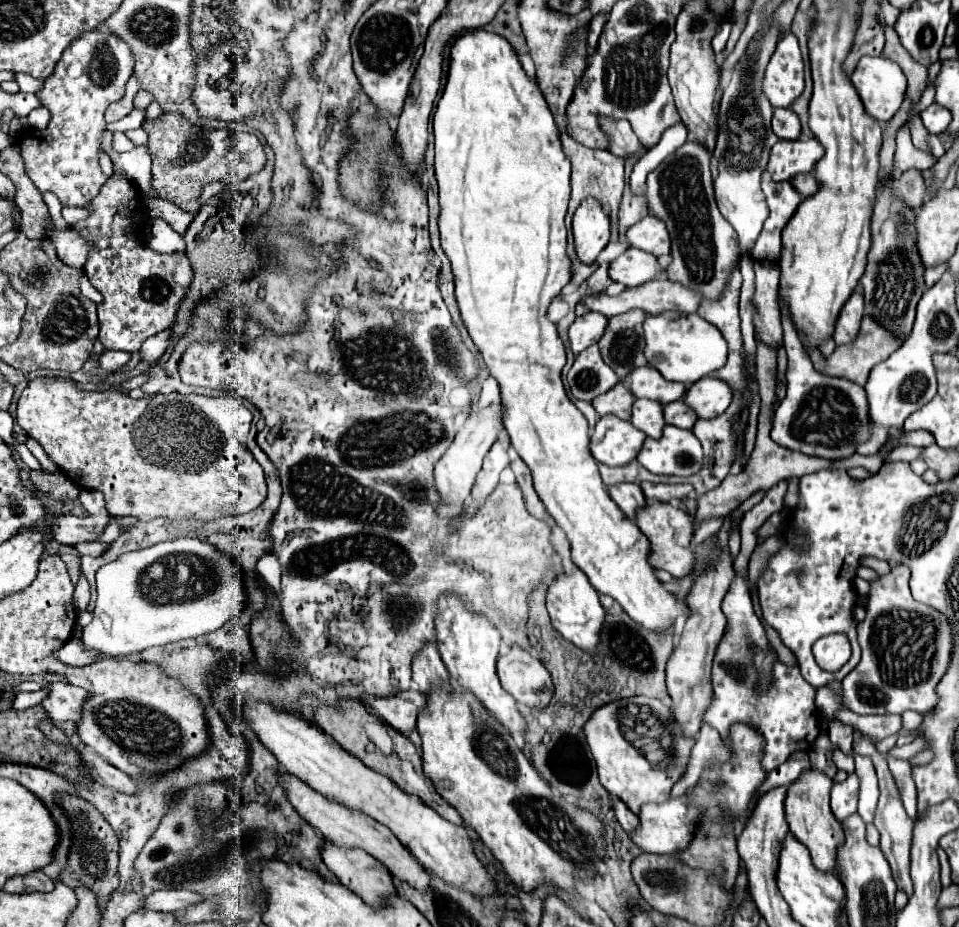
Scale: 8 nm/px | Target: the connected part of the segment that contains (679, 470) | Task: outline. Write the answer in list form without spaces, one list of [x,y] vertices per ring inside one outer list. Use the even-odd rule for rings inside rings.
[[[666,425],[660,439],[646,439],[638,461],[656,475],[688,477],[700,471],[702,447],[688,429]]]

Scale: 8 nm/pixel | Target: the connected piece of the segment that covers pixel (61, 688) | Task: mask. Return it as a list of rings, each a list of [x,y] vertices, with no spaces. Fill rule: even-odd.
[[[52,683],[50,697],[42,701],[42,707],[54,721],[74,721],[82,719],[82,707],[88,697],[86,689],[74,687],[70,683]]]

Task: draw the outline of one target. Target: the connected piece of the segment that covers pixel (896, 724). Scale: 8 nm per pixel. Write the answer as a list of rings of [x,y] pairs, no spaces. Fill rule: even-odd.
[[[842,707],[840,711],[836,711],[836,717],[842,723],[850,727],[858,727],[864,735],[876,737],[876,739],[886,739],[898,733],[902,727],[900,715],[854,715],[854,711]]]

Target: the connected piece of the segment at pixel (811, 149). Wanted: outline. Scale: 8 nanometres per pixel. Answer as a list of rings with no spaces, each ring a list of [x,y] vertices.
[[[780,139],[770,151],[768,171],[772,173],[774,181],[788,181],[798,173],[810,173],[822,155],[824,147],[818,143],[818,139]]]

